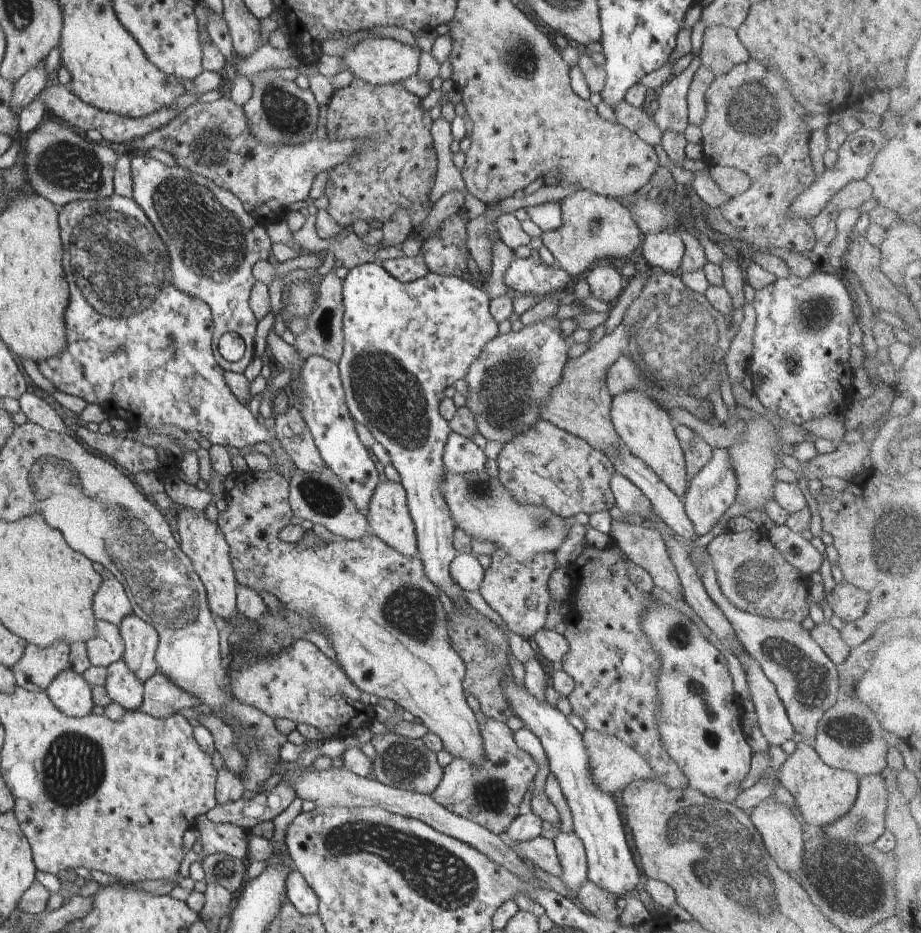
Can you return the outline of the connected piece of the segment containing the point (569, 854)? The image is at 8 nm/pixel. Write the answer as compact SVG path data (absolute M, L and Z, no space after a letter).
M572 831L558 832L552 840L562 871L558 878L567 890L566 896L575 896L578 888L584 883L587 874L586 850L579 837Z

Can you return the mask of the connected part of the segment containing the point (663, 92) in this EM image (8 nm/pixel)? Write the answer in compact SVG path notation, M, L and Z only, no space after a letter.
M699 53L691 54L693 55L686 69L671 75L661 85L656 98L658 108L651 117L661 133L670 130L682 134L688 125L686 94L695 70L700 66Z

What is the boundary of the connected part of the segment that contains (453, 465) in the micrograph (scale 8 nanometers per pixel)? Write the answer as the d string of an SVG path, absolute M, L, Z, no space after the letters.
M453 431L447 435L442 454L442 463L447 473L480 473L484 470L486 460L482 449L477 447L470 438Z

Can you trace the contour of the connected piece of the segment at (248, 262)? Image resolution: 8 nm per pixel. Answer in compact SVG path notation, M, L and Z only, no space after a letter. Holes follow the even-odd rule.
M135 156L130 160L130 177L132 180L131 198L145 213L157 234L166 246L170 264L169 277L177 290L195 298L200 298L210 308L213 334L210 349L216 363L224 370L242 373L254 357L253 336L257 320L249 308L250 290L255 282L252 266L255 262L266 260L270 253L270 242L265 228L260 225L244 208L241 201L228 190L217 186L212 180L197 178L197 174L185 167L165 166L162 162L149 156ZM225 332L235 332L245 345L242 357L230 363L225 361L217 351L217 340Z

